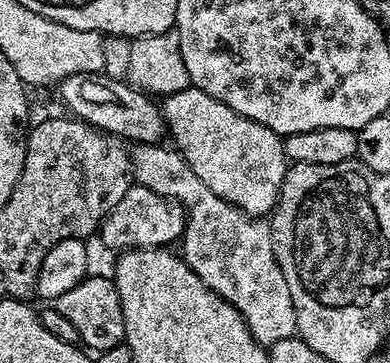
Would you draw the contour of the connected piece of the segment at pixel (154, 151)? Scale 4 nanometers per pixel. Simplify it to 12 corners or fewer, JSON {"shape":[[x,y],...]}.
{"shape":[[135,145],[137,185],[178,202],[186,263],[261,346],[295,337],[269,221],[177,149]]}

